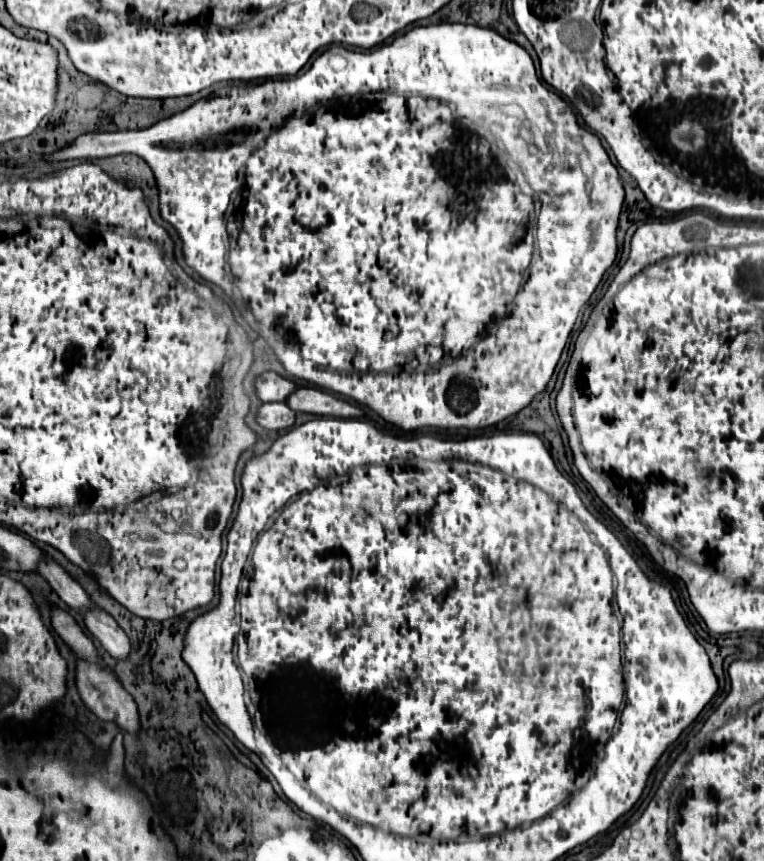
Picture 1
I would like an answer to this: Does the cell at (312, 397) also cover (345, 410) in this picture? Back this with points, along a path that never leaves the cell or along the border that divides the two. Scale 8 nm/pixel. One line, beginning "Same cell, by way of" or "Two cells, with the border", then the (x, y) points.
Same cell, by way of (332, 402)

